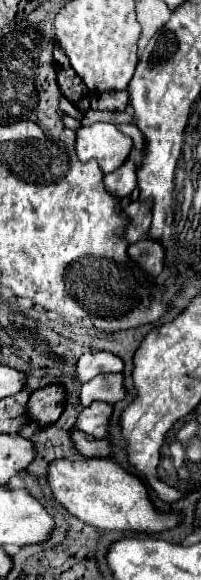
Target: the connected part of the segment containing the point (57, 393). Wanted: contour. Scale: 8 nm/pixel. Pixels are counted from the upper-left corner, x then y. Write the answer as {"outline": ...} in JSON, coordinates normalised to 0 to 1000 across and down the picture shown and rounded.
{"outline":[[[259,660],[259,664],[159,674],[129,702],[139,702],[169,729],[189,736],[229,736],[229,733],[289,726],[289,719],[308,716],[318,688],[328,688],[318,664]]]}

